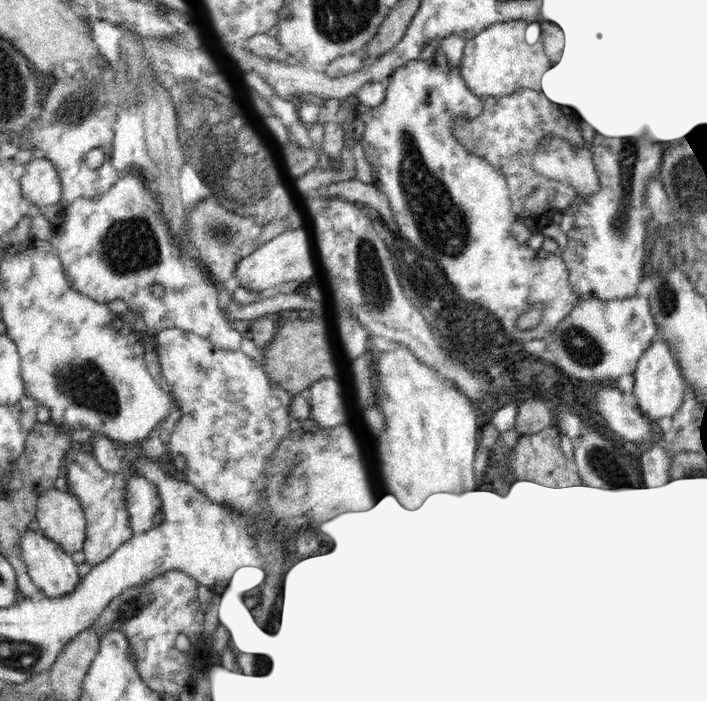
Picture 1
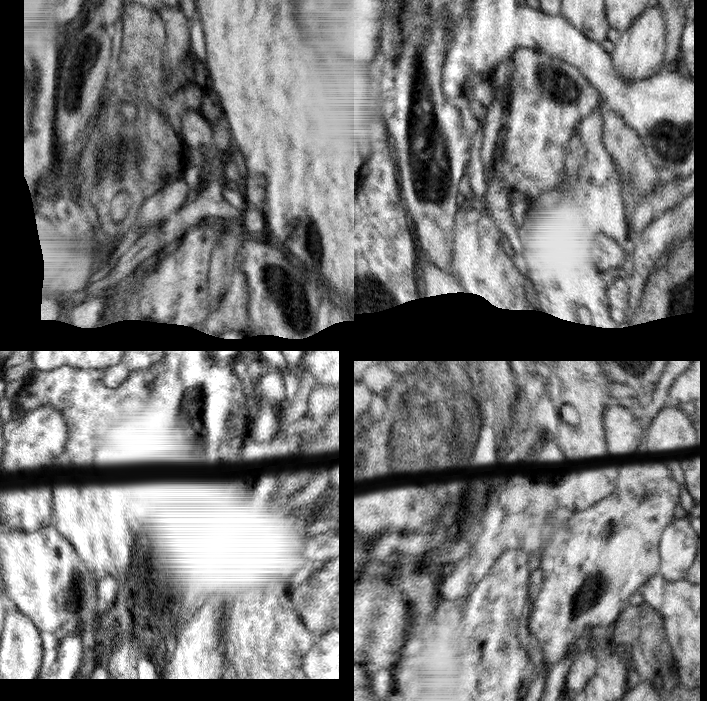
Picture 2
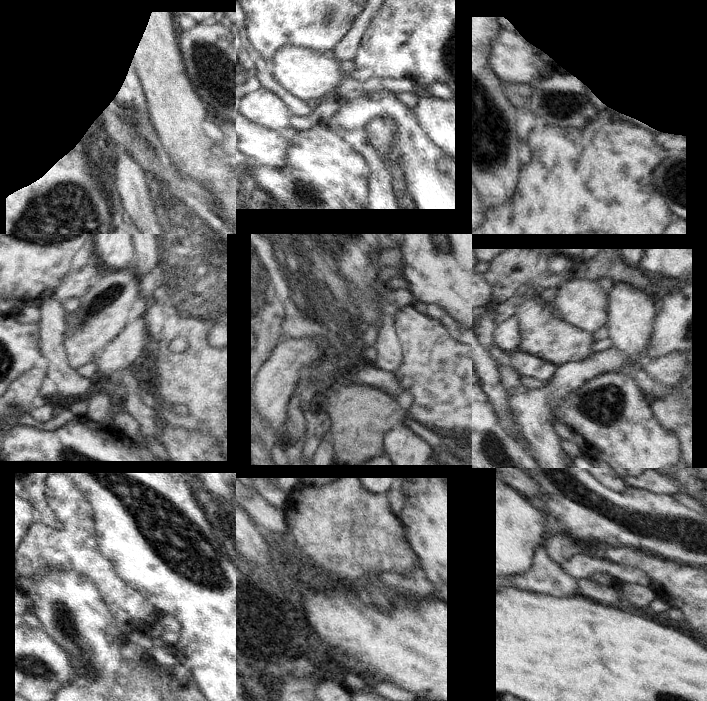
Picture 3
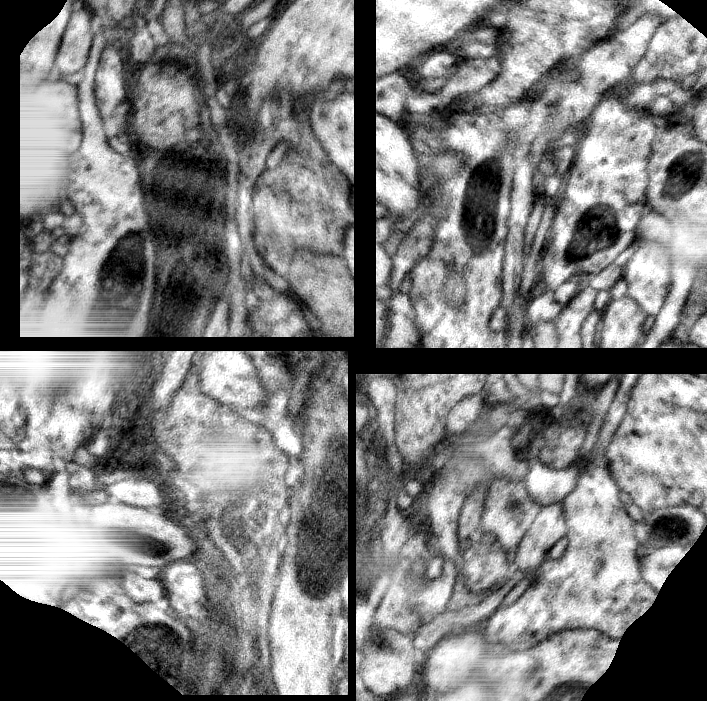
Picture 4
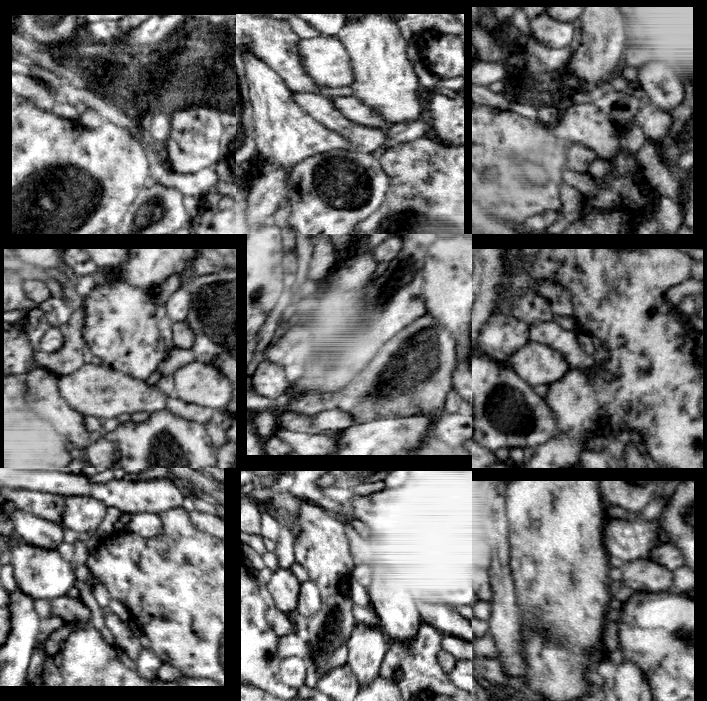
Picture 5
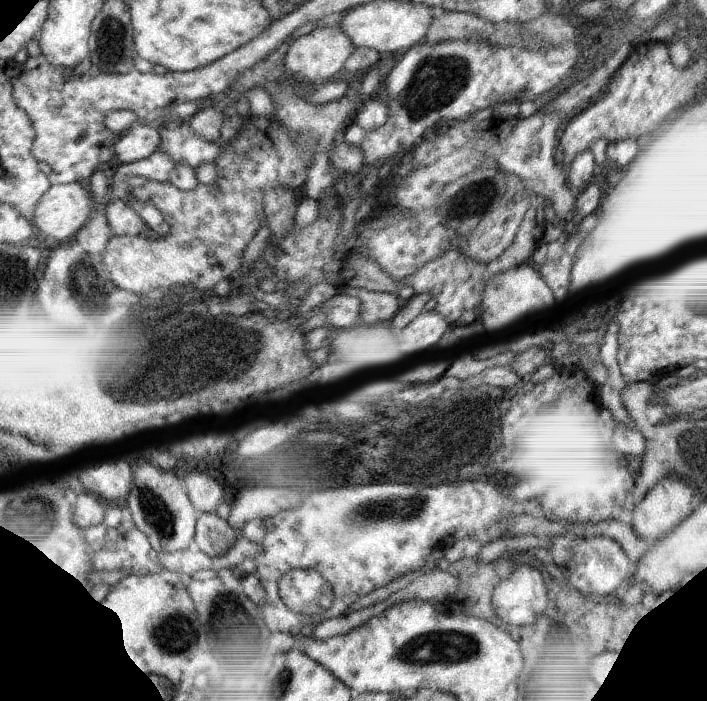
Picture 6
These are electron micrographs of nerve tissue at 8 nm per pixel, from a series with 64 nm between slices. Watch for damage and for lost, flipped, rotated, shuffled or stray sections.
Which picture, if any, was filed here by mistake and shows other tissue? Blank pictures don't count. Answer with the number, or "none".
5

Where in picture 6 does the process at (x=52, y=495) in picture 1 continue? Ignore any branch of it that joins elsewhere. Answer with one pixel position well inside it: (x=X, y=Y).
(x=319, y=53)

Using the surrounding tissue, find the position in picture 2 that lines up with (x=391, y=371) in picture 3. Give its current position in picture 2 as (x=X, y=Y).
(x=441, y=605)

